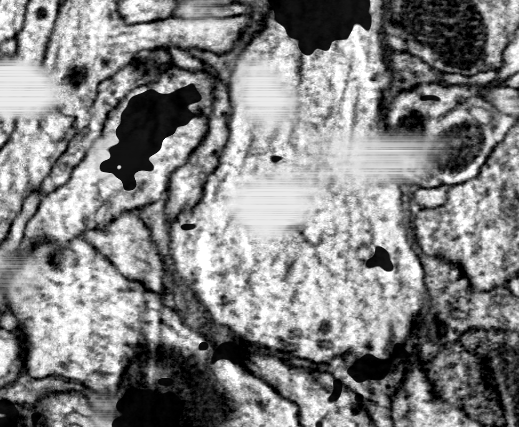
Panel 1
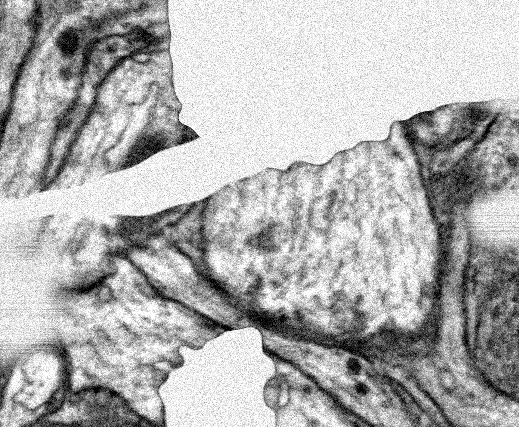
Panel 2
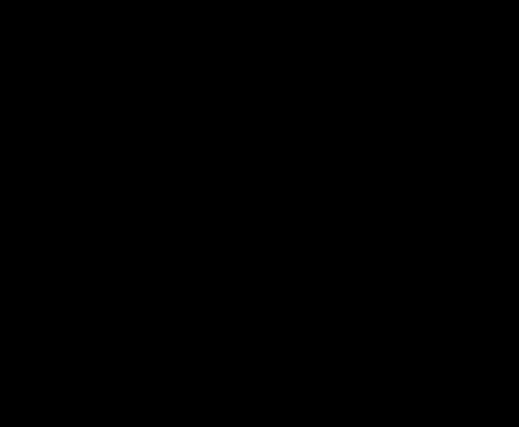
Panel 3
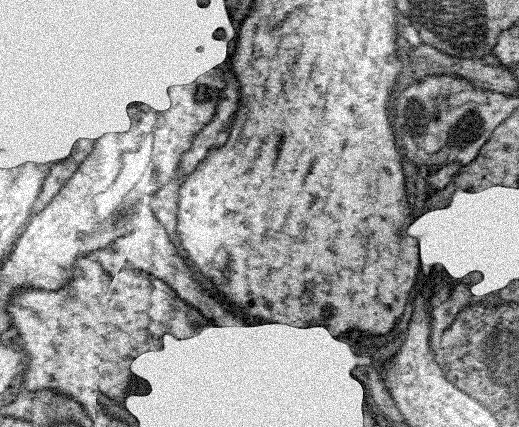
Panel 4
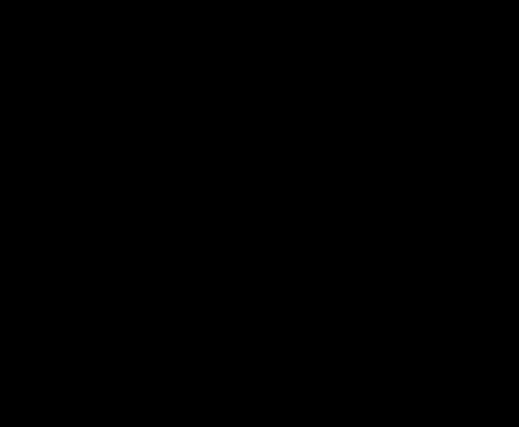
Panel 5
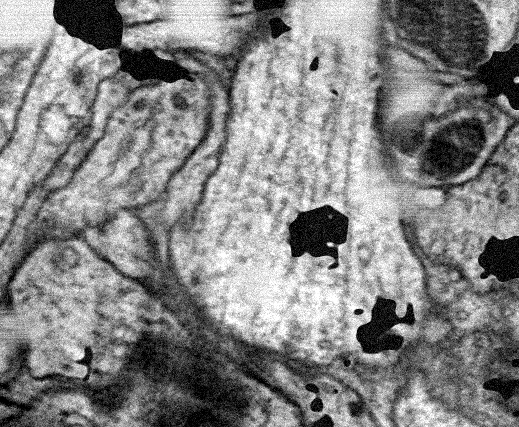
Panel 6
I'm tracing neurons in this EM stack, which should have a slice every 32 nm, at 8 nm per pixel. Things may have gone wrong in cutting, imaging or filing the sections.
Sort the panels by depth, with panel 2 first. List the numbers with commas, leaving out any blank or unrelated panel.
2, 4, 1, 6

